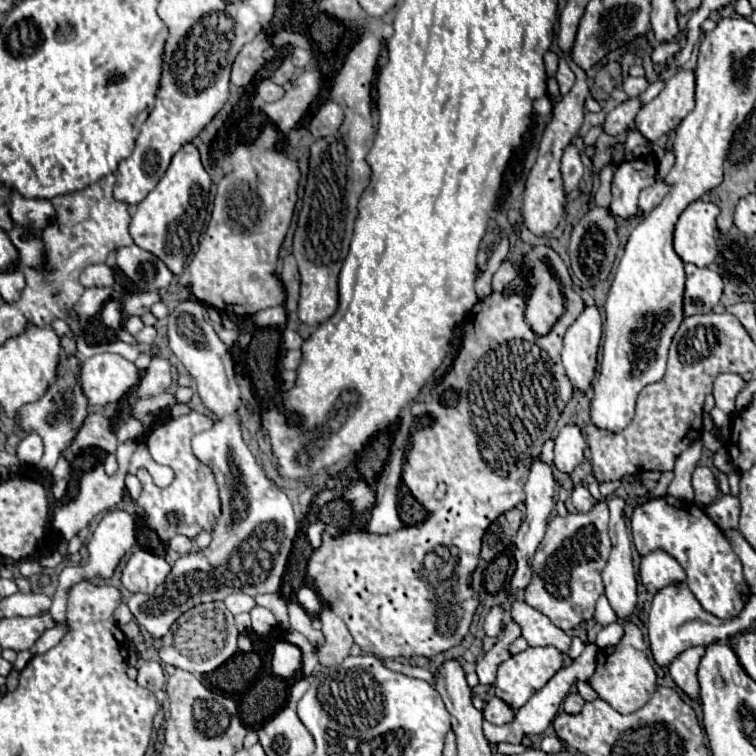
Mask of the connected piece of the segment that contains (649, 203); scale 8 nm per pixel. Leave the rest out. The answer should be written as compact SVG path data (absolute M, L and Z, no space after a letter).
M657 180L653 186L645 188L639 196L639 212L643 212L643 216L649 214L665 198L667 190L669 190L669 186L665 180Z

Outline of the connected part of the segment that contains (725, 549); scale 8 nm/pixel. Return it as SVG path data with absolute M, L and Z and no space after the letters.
M669 494L647 500L635 506L631 528L639 556L665 550L683 566L689 590L707 612L717 618L735 618L743 610L749 588L741 572L741 562L719 526L697 504Z

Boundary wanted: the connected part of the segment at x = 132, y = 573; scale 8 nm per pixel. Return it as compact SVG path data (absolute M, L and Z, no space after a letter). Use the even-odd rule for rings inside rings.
M137 550L131 554L121 582L127 590L131 592L143 592L143 594L151 594L169 574L171 566L155 554L149 554L145 550Z

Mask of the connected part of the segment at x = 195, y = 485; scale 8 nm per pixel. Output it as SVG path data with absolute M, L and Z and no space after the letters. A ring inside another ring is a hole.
M191 412L187 416L173 418L161 426L157 426L147 436L147 448L149 448L151 458L157 464L169 466L175 472L175 478L167 488L155 486L149 472L145 472L145 470L137 472L137 478L143 484L143 492L137 498L137 504L145 510L145 518L147 518L149 528L155 530L163 542L167 542L169 538L173 538L177 534L185 534L189 538L195 538L201 530L211 532L219 514L221 514L221 502L219 502L219 490L217 490L215 476L191 452L191 438L211 426L213 426L211 418L197 414L197 412Z

